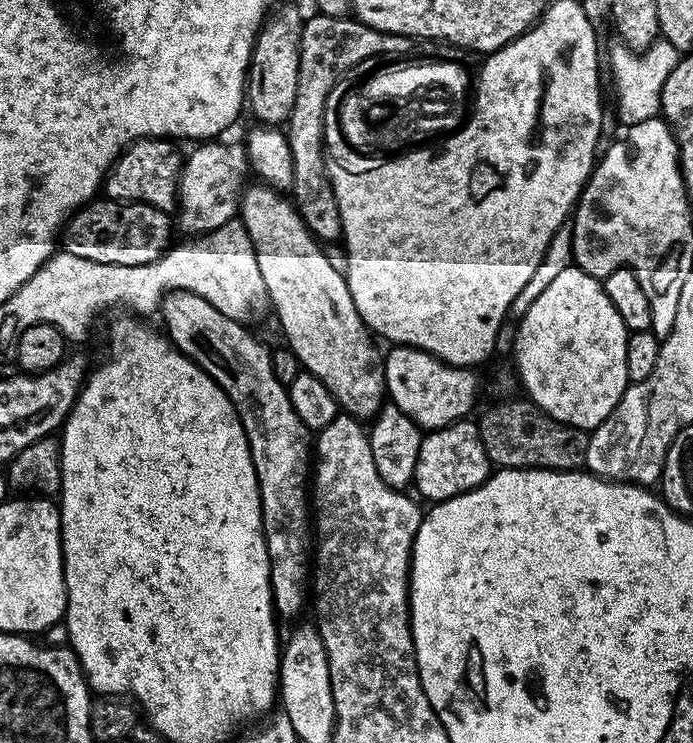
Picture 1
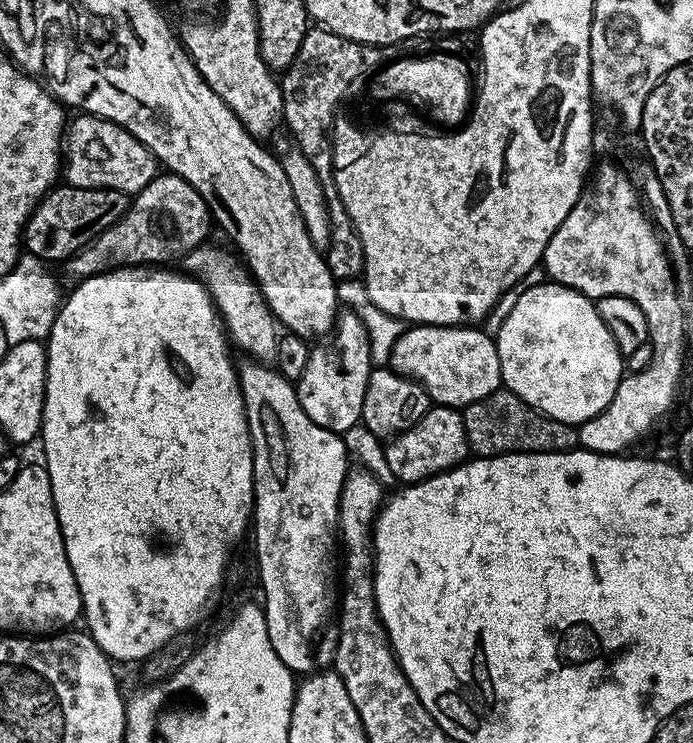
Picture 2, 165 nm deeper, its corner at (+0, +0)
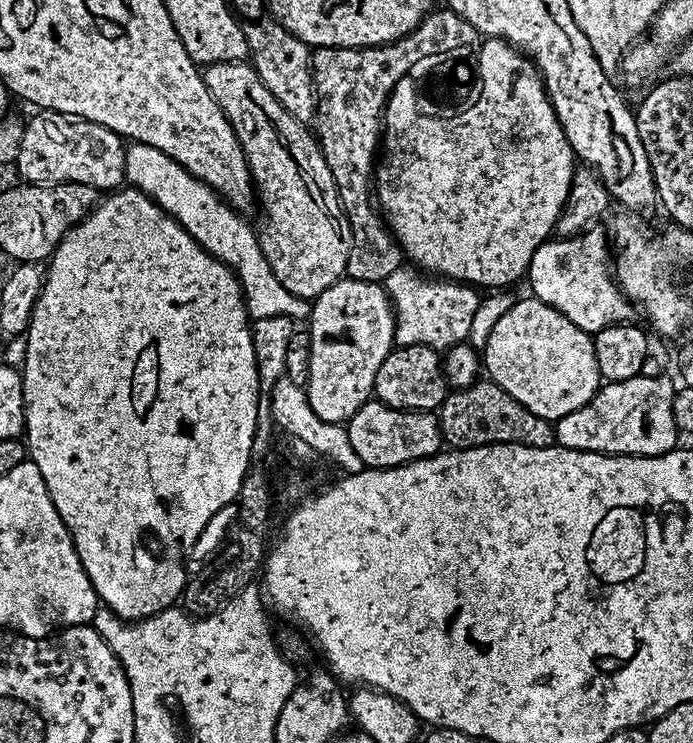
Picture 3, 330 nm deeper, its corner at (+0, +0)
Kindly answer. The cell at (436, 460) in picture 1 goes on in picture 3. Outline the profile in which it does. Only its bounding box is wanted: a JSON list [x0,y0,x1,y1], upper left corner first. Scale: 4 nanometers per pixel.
[346,398,442,468]

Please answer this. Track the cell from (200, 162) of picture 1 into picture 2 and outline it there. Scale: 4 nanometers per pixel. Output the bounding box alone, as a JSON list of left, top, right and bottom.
[62,171,213,282]

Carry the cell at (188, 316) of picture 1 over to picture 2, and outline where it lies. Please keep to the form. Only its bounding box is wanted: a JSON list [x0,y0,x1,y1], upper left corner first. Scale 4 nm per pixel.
[239,358,350,674]

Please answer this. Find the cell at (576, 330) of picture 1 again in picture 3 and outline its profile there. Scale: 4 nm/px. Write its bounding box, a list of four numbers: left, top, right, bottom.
[482,299,602,422]

